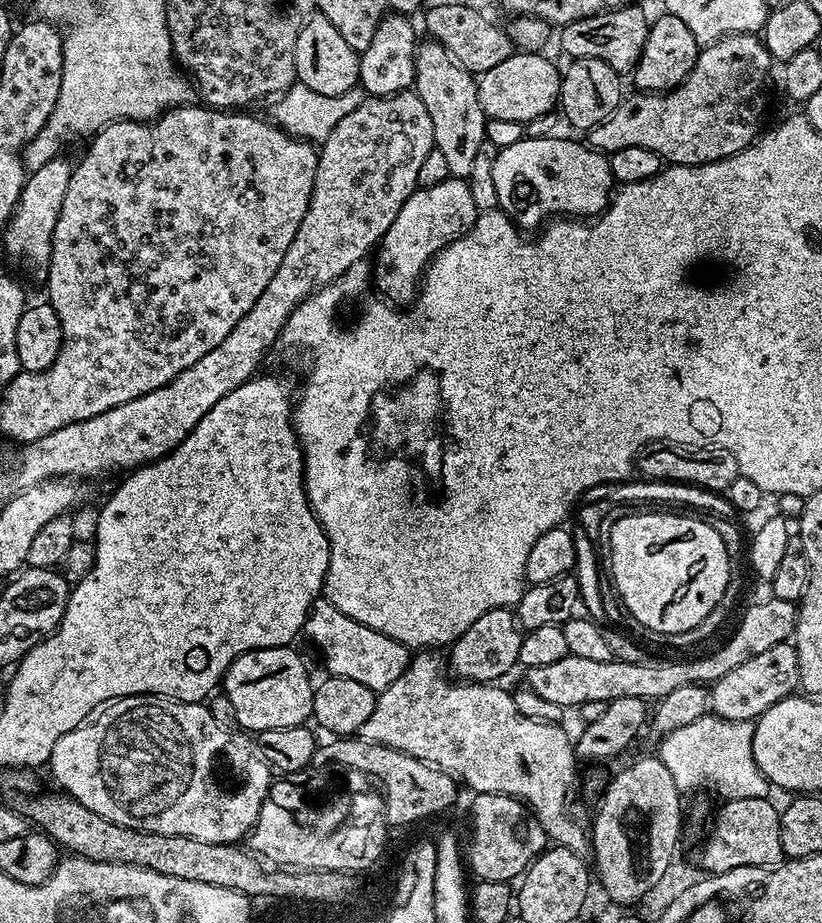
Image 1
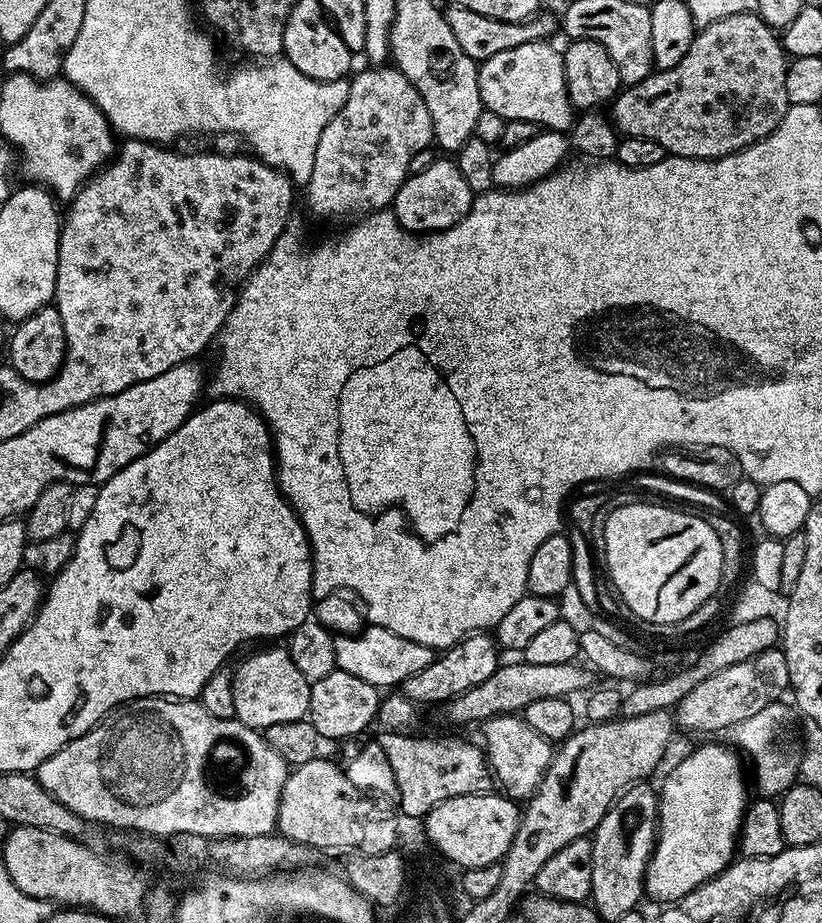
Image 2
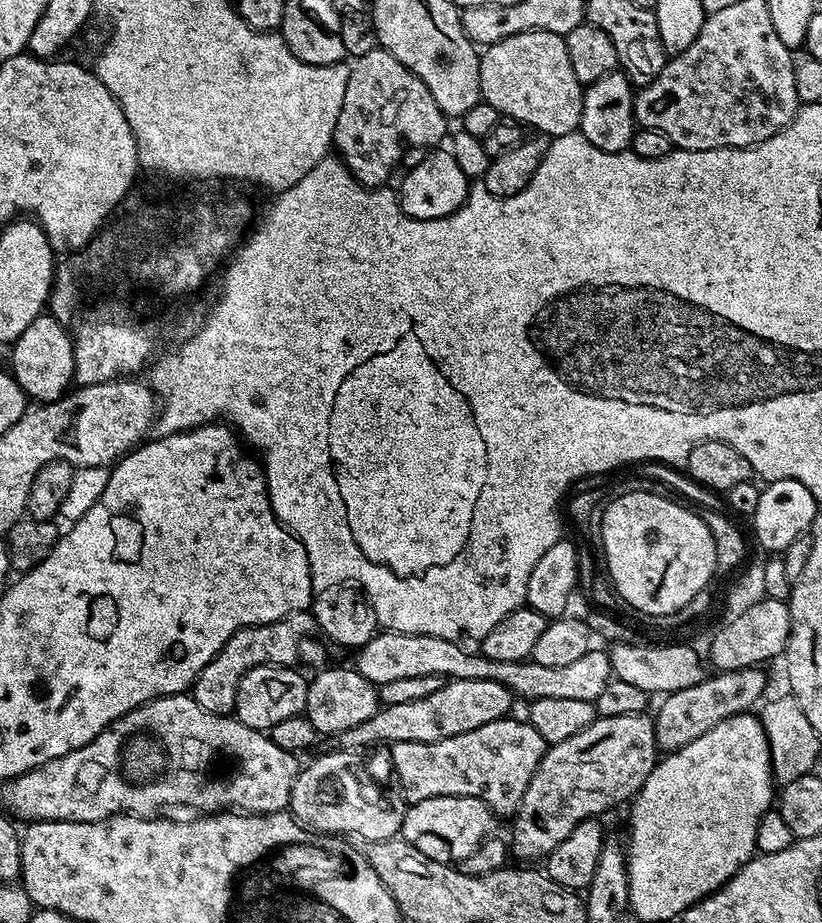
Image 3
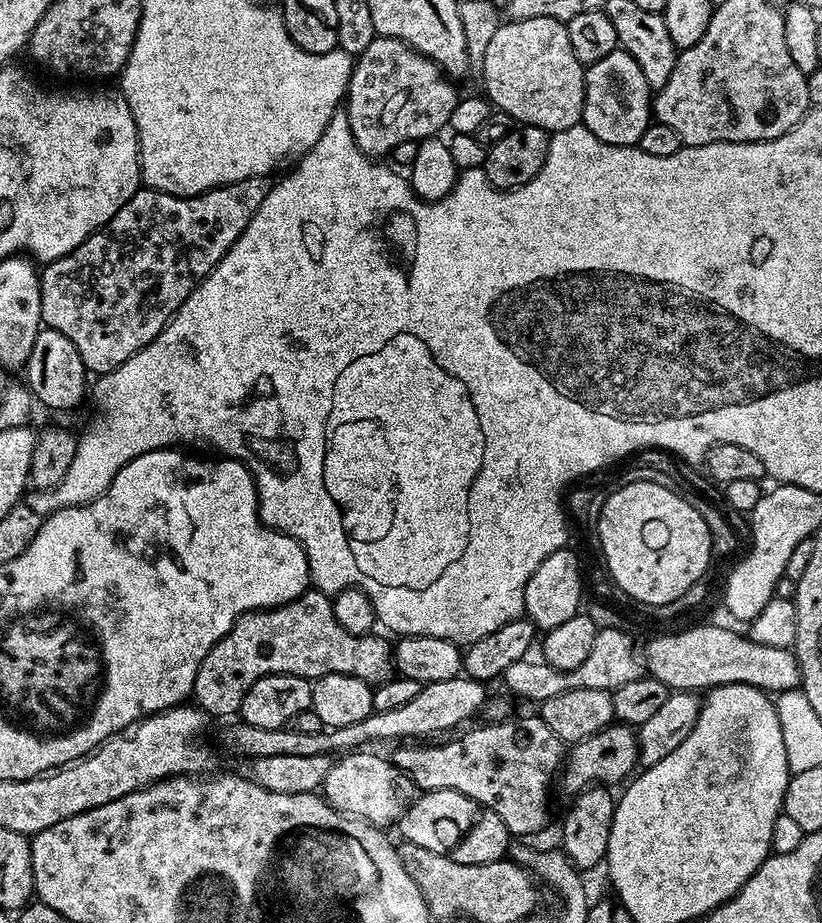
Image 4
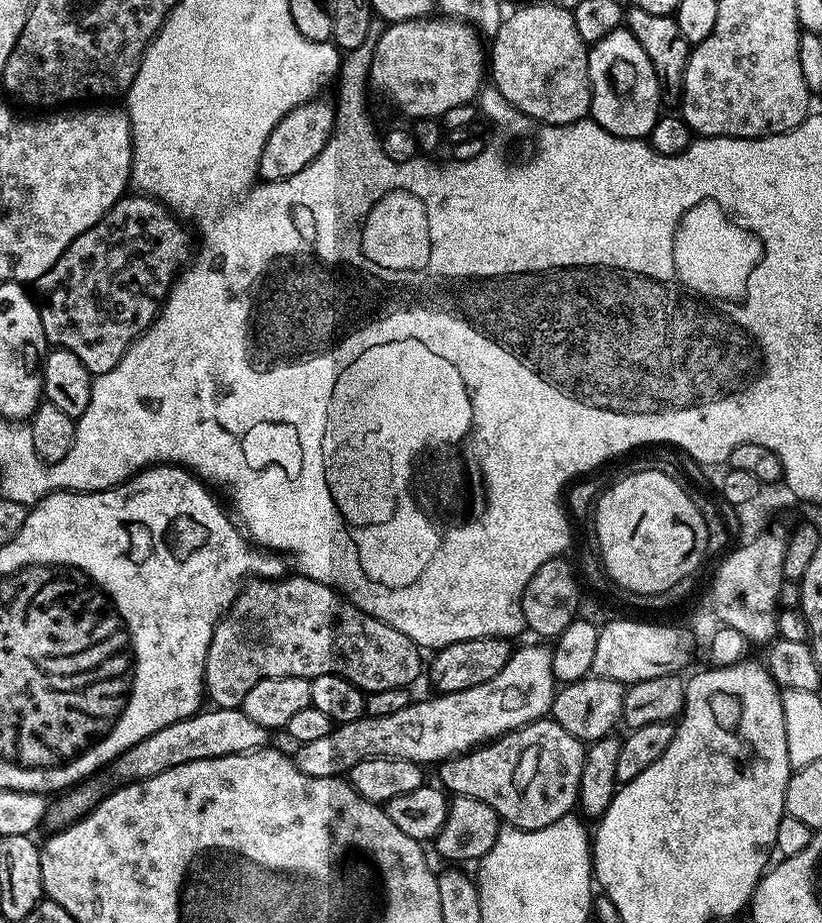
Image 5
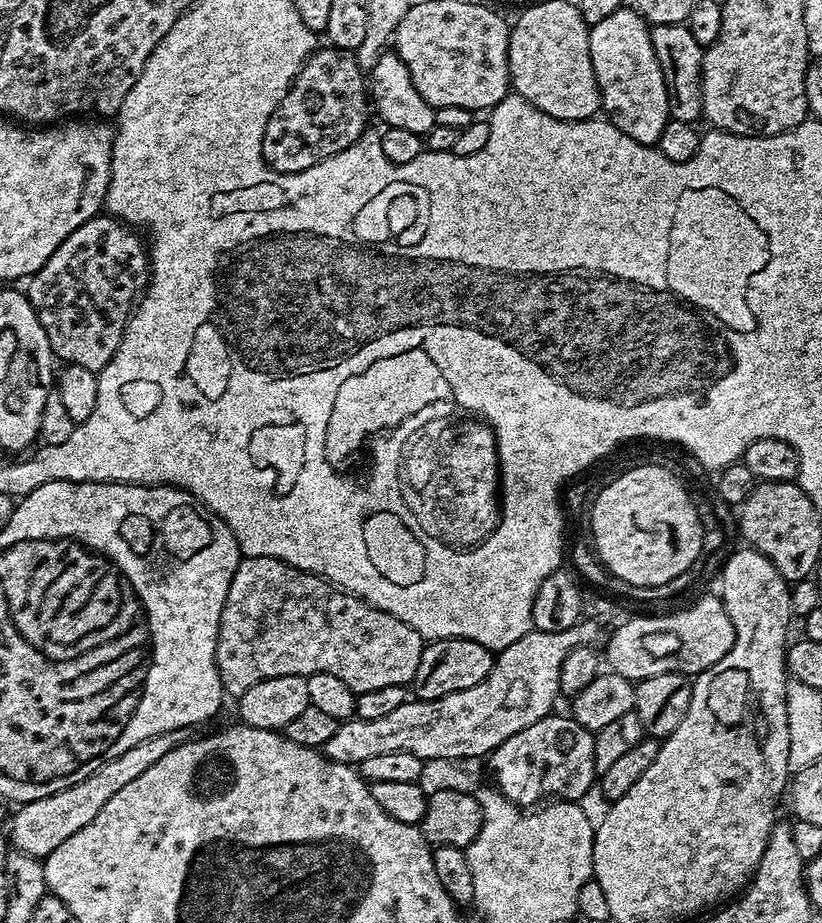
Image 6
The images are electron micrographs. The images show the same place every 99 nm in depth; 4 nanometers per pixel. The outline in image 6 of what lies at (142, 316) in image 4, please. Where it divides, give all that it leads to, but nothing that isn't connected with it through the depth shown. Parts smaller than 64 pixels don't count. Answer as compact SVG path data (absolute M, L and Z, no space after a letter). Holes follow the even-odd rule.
M330 46L317 47L305 60L300 73L292 79L292 87L266 122L266 130L262 134L264 160L275 172L301 172L313 168L318 162L329 160L334 154L346 150L347 146L352 146L367 131L368 112L370 116L368 86L355 57ZM111 214L95 216L78 226L78 230L74 230L74 234L70 234L54 254L50 254L46 266L27 281L26 295L34 306L34 314L38 314L42 330L46 330L46 338L50 338L52 355L57 361L86 366L86 370L99 374L116 356L138 297L150 279L150 248L140 236L143 235L132 225Z

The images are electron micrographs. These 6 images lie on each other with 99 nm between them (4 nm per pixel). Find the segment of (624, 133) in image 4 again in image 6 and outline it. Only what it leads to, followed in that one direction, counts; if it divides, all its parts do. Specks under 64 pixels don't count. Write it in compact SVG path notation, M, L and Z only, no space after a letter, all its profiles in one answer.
M625 6L619 8L614 14L610 14L610 18L602 18L602 22L591 25L588 37L590 38L590 62L594 66L594 74L600 87L600 103L607 119L611 120L614 126L618 126L618 130L630 134L634 142L659 145L662 126L666 126L670 117L666 86L660 63L654 54L654 46L650 42L648 21L639 12Z

